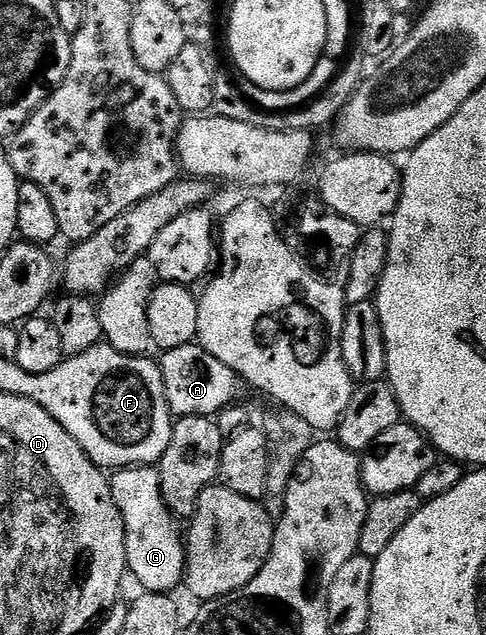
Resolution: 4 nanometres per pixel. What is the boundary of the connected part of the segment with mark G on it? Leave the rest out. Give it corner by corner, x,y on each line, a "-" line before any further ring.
134,465
127,469
116,470
109,477
111,495
115,499
115,507
119,507
121,518
125,524
125,563
131,577
142,586
142,590
150,593
172,594
173,588
185,579
185,543
183,533
177,530
178,518
167,507
161,490
160,468
147,465

